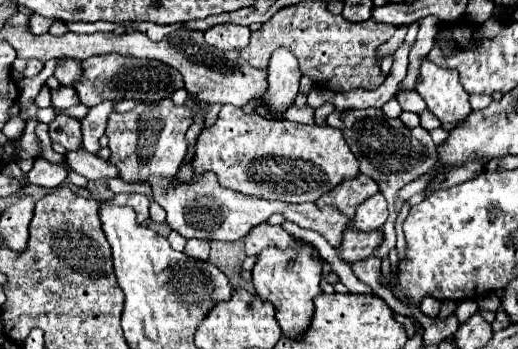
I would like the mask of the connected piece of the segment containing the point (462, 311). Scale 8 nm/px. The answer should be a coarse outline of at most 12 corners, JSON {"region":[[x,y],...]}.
{"region":[[461,300],[457,304],[457,318],[463,324],[477,312],[475,300]]}

